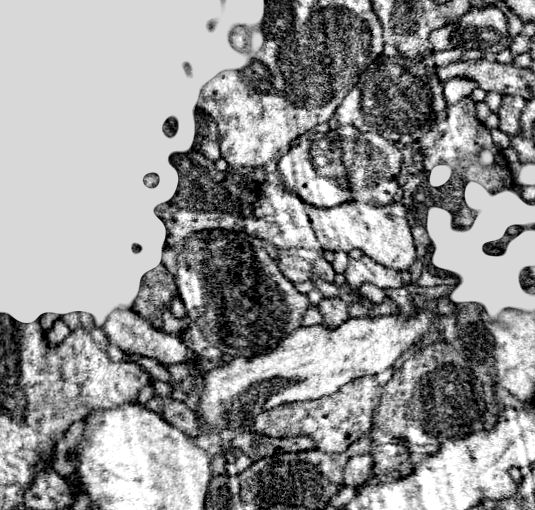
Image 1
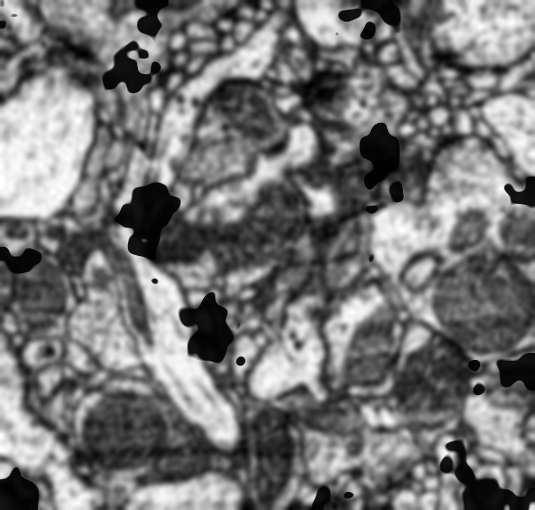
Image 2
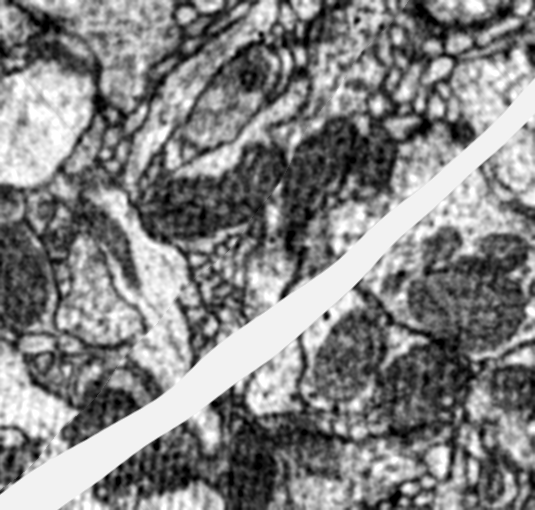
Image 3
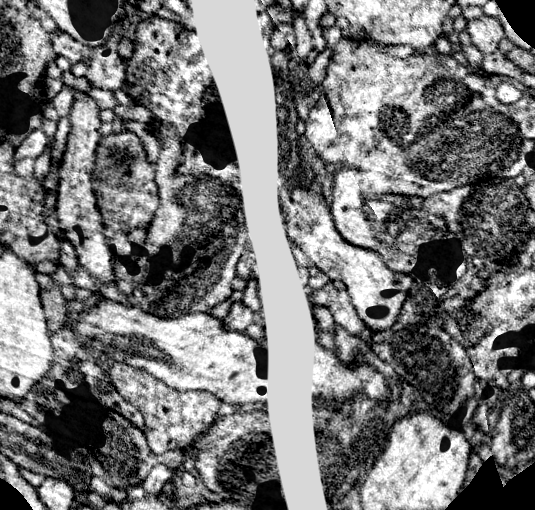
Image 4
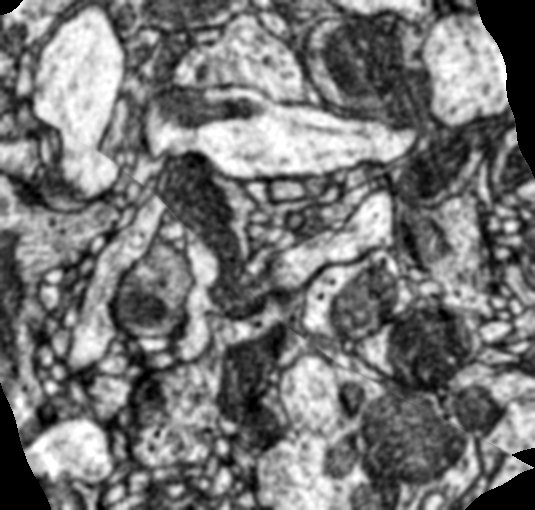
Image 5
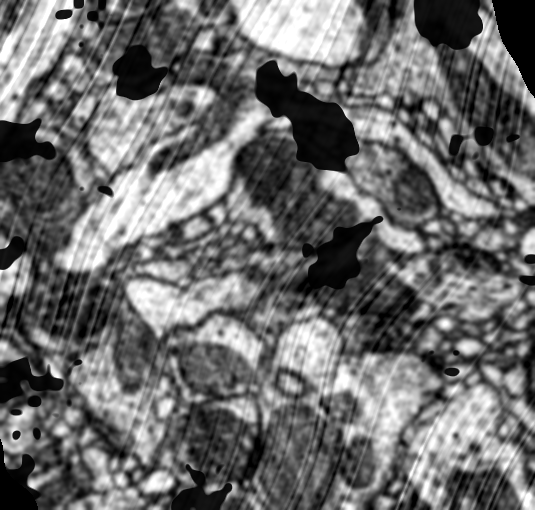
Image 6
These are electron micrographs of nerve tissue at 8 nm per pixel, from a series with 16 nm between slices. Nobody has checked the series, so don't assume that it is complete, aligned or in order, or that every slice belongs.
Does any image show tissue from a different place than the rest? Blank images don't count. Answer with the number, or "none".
none

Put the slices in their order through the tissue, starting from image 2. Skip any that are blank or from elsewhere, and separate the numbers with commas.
2, 6, 5, 3, 4, 1

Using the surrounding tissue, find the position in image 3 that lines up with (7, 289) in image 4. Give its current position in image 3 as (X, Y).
(63, 105)

